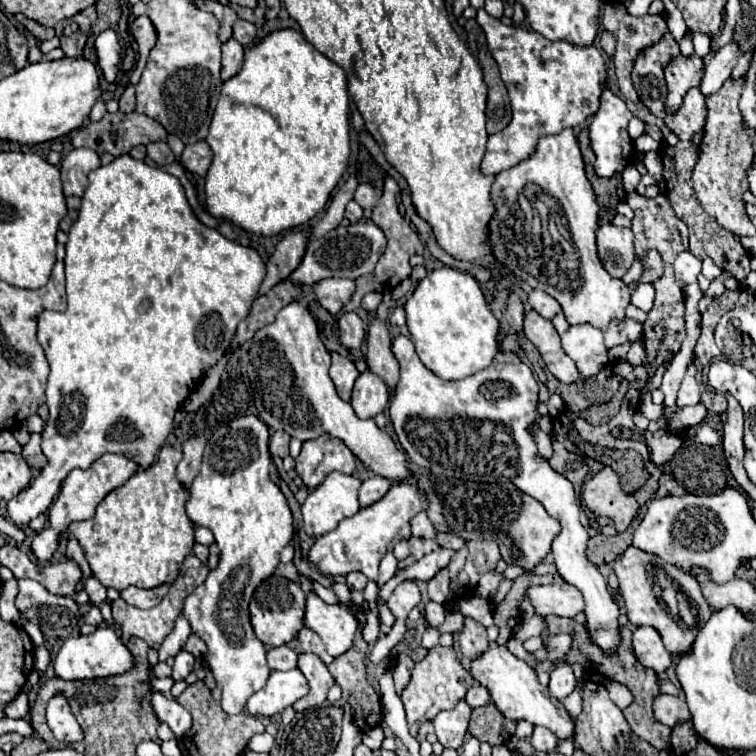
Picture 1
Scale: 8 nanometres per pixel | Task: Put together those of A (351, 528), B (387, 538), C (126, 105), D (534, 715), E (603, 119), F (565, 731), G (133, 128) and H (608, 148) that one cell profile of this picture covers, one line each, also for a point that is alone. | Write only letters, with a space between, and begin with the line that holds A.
A B
C
D F
E H
G

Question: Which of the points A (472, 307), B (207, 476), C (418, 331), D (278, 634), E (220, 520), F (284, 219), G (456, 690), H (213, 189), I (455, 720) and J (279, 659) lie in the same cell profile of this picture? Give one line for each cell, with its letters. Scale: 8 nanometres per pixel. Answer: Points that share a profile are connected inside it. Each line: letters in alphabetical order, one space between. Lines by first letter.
A C
B E
D
F H
G
I
J

